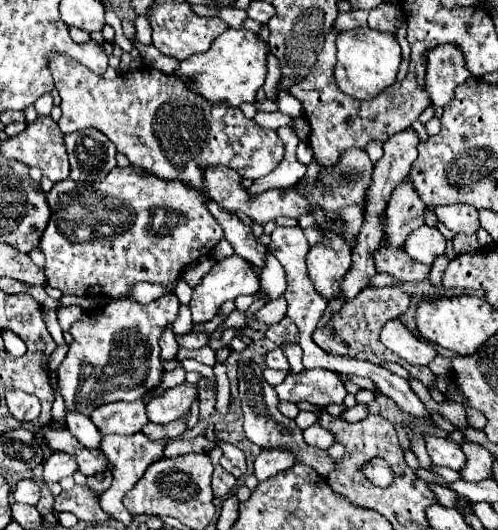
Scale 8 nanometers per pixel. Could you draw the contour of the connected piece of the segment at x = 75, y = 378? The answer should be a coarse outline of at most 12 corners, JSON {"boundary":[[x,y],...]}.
{"boundary":[[179,300],[87,310],[57,370],[67,412],[161,382]]}

